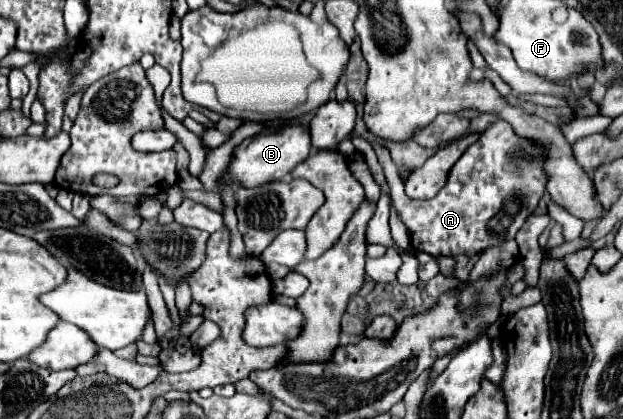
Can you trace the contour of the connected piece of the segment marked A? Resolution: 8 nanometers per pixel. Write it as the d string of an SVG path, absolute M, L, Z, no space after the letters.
M492 123L454 163L440 193L428 201L416 201L404 193L400 171L390 159L388 147L380 143L372 143L372 147L382 165L386 183L390 183L392 205L412 237L412 249L426 251L434 257L478 255L488 247L514 239L546 195L546 147L538 141L518 137L508 123Z

